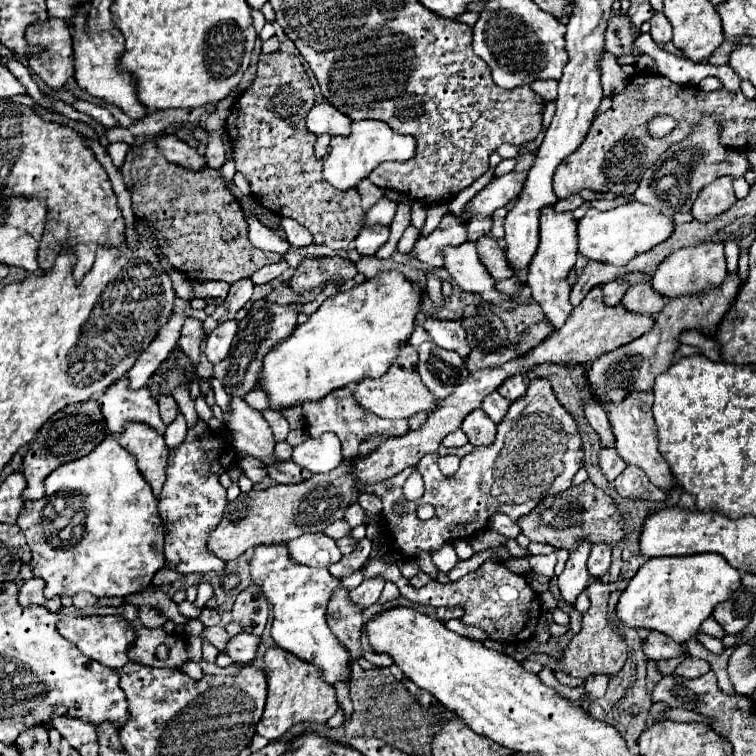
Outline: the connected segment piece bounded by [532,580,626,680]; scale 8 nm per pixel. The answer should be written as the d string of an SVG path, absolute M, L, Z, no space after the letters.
M594 580L588 588L586 588L588 596L590 596L590 610L584 614L582 618L582 628L580 632L572 638L572 642L568 644L568 648L564 650L564 656L560 660L554 660L548 654L534 654L532 660L544 664L550 670L562 670L568 672L570 676L582 678L586 680L588 676L596 676L596 674L604 674L604 676L614 676L618 674L624 664L626 664L626 644L622 640L622 636L618 636L612 630L612 624L608 622L608 596L610 596L610 584L604 584L600 580Z

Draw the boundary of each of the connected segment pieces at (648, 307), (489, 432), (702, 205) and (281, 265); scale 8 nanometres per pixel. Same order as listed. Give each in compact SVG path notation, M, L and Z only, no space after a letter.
M640 282L640 284L634 284L634 288L628 288L622 304L630 312L654 316L664 308L666 302L658 292L654 292L654 288L648 282Z
M474 410L464 418L462 432L468 436L472 446L488 446L496 438L496 424L482 410Z
M722 176L700 192L698 200L694 202L692 216L702 224L710 222L712 218L730 210L734 202L736 202L736 196L732 190L732 180L728 176Z
M282 259L280 262L274 264L273 267L271 264L260 268L252 275L252 278L250 278L250 280L254 282L254 286L266 284L279 277L288 267L288 263Z

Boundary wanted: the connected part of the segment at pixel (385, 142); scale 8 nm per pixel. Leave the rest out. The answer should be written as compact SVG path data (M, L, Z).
M360 120L352 122L352 134L342 138L334 136L330 142L330 150L324 156L324 180L330 182L338 190L356 188L368 174L378 168L382 162L406 162L416 156L416 140L412 136L396 134L386 122L380 120Z

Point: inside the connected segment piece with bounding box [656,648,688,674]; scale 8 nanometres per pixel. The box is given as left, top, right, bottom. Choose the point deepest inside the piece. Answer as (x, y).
(665, 666)

